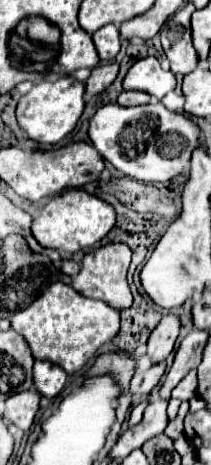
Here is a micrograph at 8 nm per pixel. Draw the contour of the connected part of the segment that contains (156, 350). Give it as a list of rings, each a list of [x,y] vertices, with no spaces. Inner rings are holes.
[[[164,315],[158,327],[148,337],[146,355],[152,359],[152,363],[162,363],[172,353],[178,333],[180,333],[180,319],[176,315]]]

